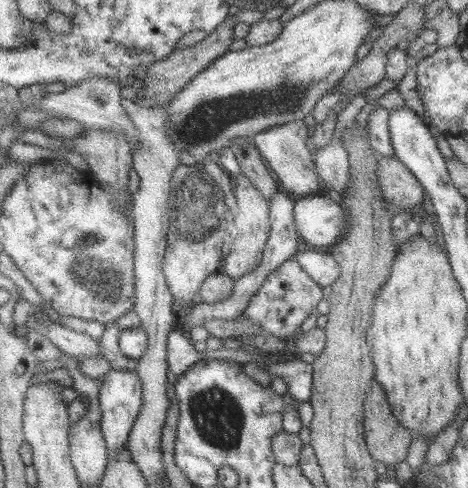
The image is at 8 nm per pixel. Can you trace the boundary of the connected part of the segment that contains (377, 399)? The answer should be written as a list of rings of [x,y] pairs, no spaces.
[[[376,380],[367,393],[366,418],[366,443],[371,456],[387,468],[405,462],[415,435],[395,418],[386,388]]]

